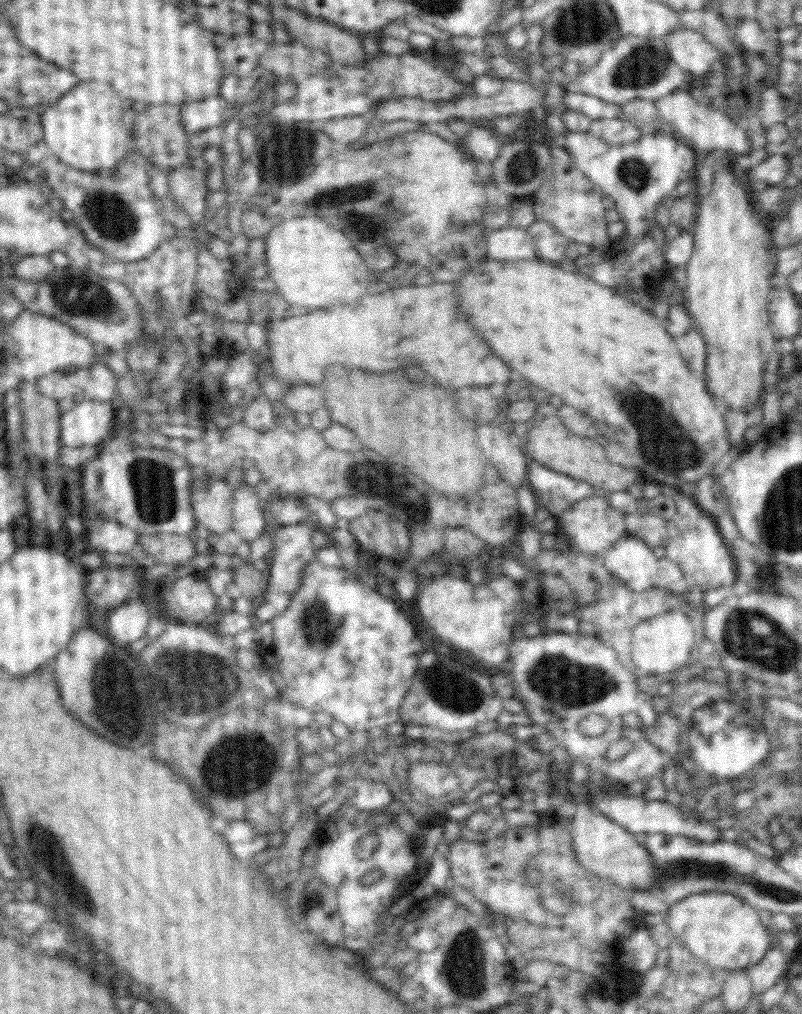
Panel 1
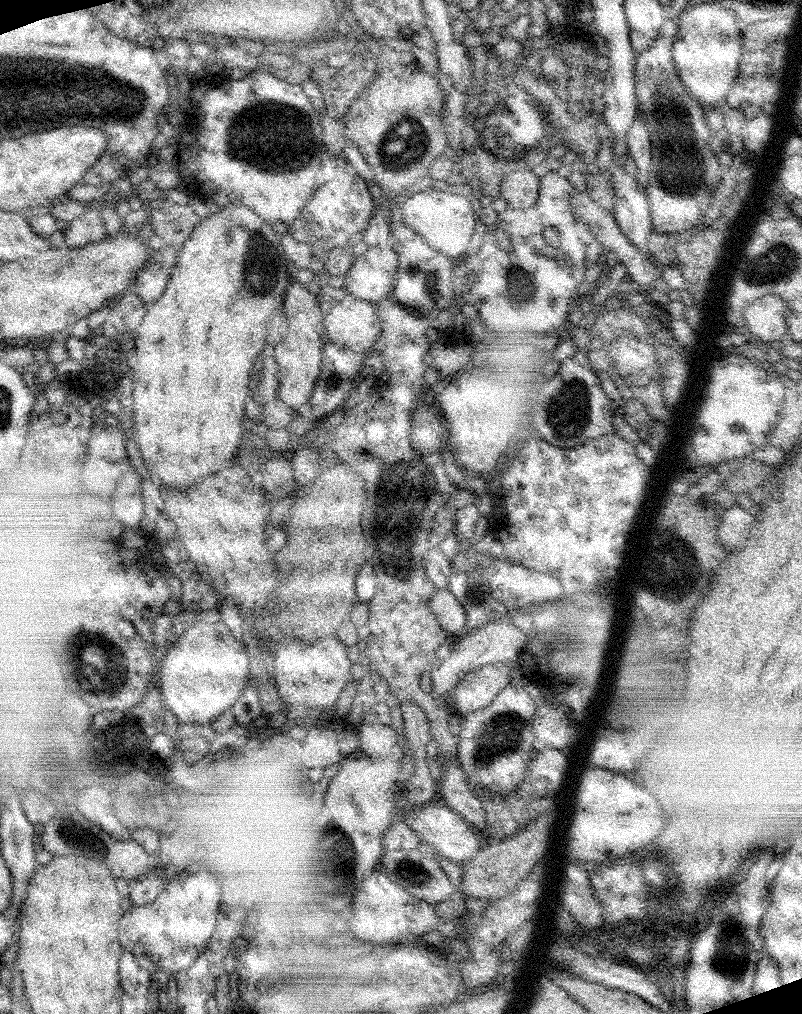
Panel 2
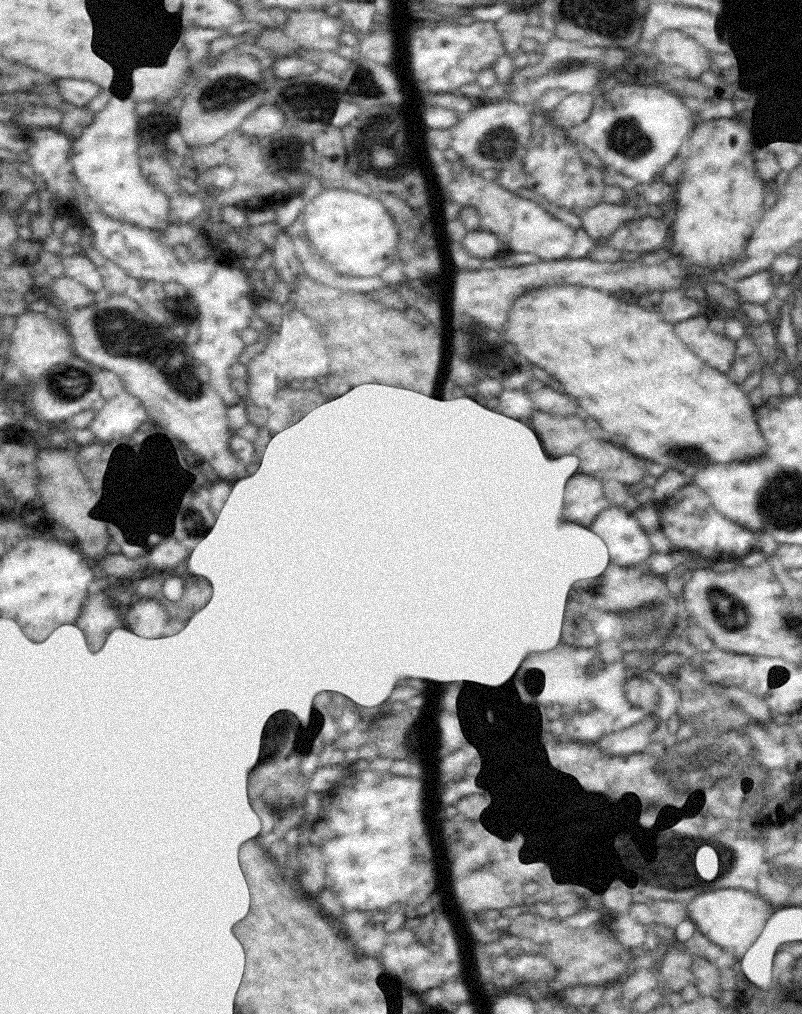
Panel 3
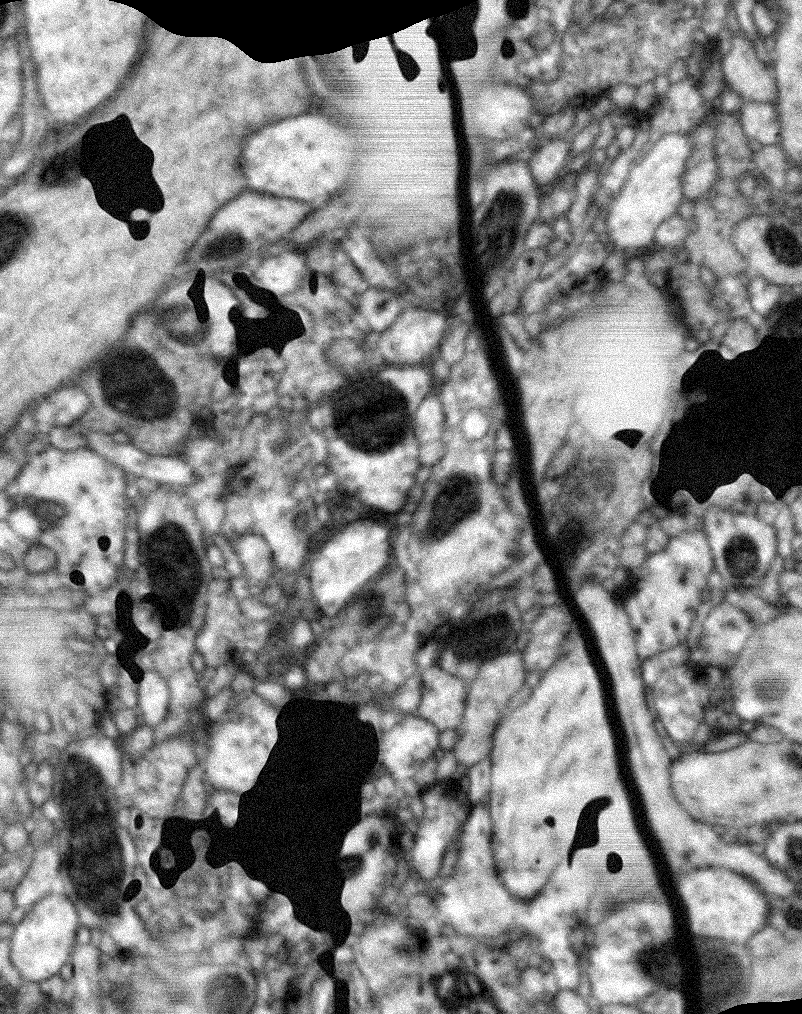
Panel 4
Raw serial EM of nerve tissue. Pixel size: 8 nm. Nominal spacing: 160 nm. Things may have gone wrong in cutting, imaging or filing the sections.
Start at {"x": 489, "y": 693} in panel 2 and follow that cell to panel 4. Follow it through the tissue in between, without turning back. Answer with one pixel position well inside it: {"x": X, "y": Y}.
{"x": 415, "y": 335}

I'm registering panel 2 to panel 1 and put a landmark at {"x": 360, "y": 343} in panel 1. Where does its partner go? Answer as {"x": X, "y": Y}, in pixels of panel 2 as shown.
{"x": 273, "y": 607}

